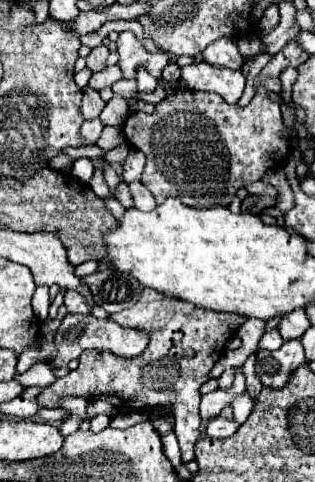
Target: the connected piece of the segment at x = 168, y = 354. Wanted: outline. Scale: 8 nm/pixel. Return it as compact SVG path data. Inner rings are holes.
M144 289L140 293L140 303L146 303L146 331L150 335L148 347L146 347L146 351L140 357L120 359L120 357L88 357L88 355L80 355L78 369L70 371L62 379L56 379L54 385L42 389L42 393L38 395L38 403L42 407L58 407L58 403L56 403L58 397L62 397L62 395L74 395L74 397L84 397L88 401L102 399L102 397L114 397L110 401L116 407L116 411L120 411L120 413L156 411L156 407L172 409L174 417L176 417L176 429L174 429L174 433L176 433L178 443L180 443L182 461L186 463L186 461L194 459L194 443L200 437L200 421L202 421L200 413L198 413L200 387L204 385L204 381L208 381L214 363L226 351L228 339L236 335L238 327L246 321L246 317L238 315L238 313L204 311L204 309L192 307L192 305L180 301L180 299L166 299L164 295L160 295L158 291L152 291L152 289ZM186 349L194 349L194 357L192 359L188 359L184 355Z

